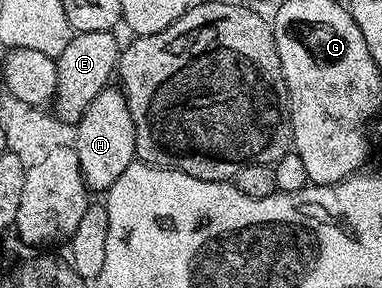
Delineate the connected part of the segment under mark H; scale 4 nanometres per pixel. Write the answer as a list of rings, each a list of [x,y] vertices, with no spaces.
[[[109,85],[90,101],[90,105],[82,113],[82,117],[74,124],[76,141],[74,148],[81,165],[81,175],[87,188],[93,192],[107,192],[108,188],[126,173],[126,169],[136,159],[136,134],[134,133],[134,117],[130,117],[130,109],[126,105],[126,97],[119,86]]]

